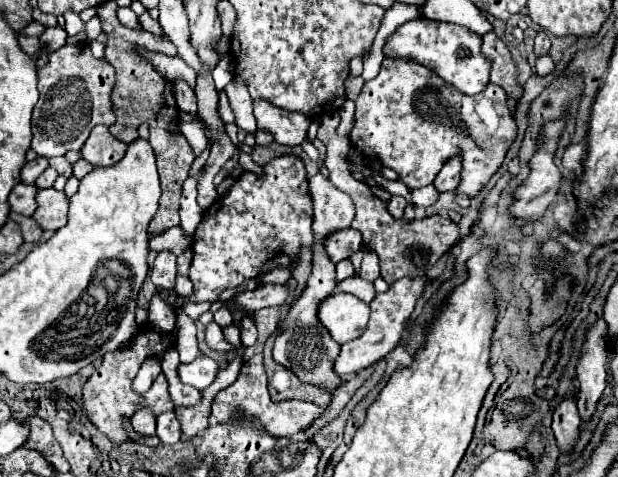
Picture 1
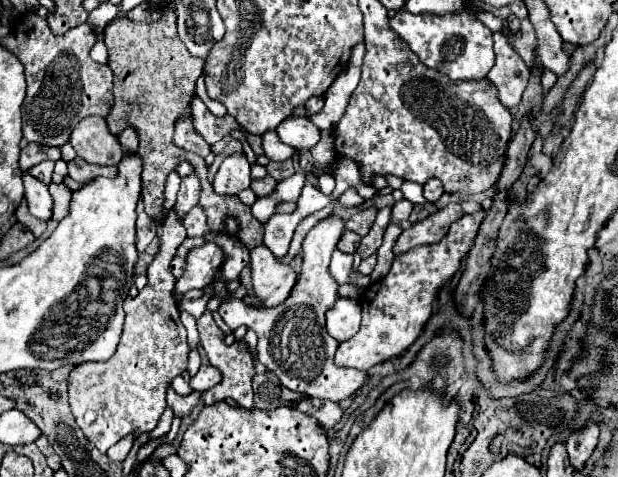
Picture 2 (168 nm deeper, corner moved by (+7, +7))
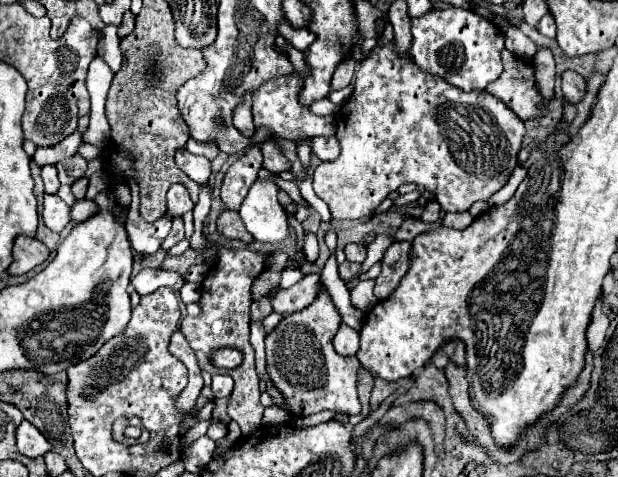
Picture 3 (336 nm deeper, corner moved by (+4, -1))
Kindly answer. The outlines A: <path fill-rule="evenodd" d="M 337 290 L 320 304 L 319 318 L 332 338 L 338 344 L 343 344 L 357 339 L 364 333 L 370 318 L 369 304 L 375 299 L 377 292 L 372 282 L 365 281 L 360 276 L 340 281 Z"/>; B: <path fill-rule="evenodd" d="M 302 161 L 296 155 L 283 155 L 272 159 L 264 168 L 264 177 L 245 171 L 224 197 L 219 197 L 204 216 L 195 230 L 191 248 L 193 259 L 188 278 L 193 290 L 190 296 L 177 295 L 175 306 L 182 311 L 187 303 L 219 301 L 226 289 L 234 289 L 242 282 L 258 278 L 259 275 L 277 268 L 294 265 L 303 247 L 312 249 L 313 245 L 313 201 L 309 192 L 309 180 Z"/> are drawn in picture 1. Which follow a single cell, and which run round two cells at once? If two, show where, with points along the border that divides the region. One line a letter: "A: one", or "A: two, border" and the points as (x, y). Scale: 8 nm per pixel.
A: two, border (338, 291), (350, 292), (368, 304)
B: one

